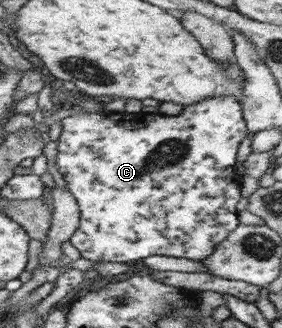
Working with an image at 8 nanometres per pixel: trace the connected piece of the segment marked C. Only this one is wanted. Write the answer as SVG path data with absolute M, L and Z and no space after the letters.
M222 95L207 98L206 101L194 105L186 105L181 113L175 116L148 113L79 113L60 119L61 133L58 139L56 166L64 176L72 194L77 198L81 221L79 229L69 242L80 252L80 256L93 262L134 262L154 254L174 256L176 258L189 258L196 262L204 262L214 254L216 247L230 236L230 233L239 228L238 208L236 204L242 200L240 193L241 175L236 171L236 156L238 146L248 134L244 121L243 105L236 95Z

